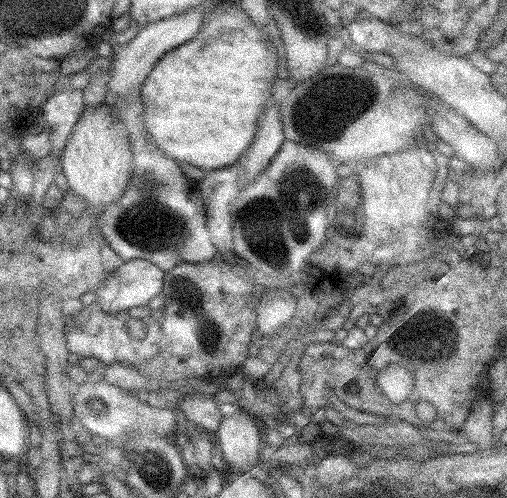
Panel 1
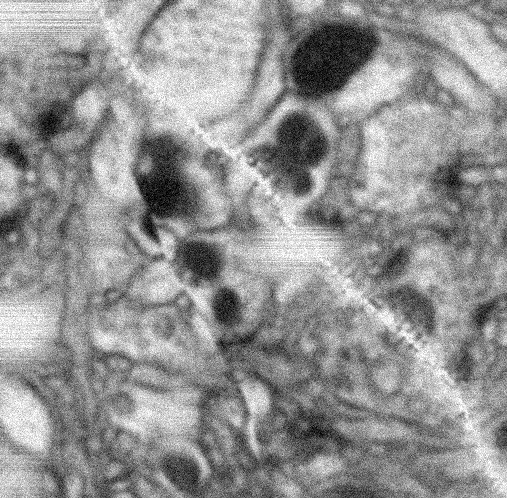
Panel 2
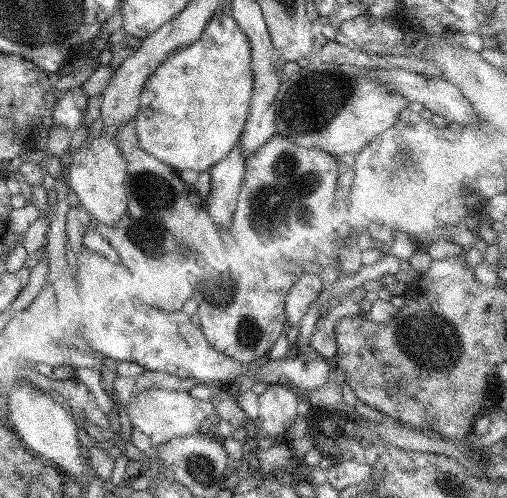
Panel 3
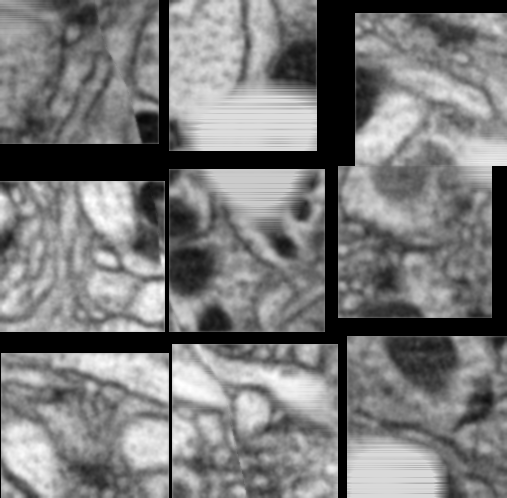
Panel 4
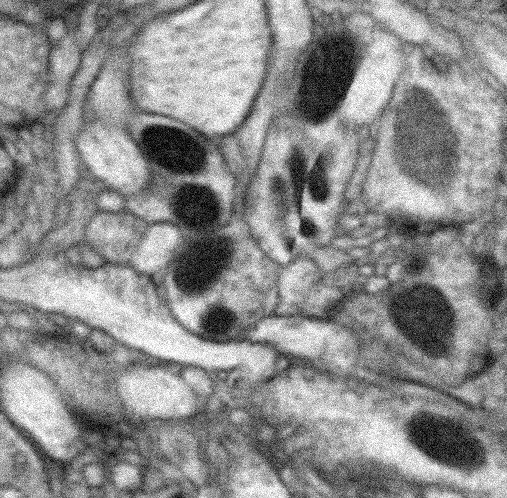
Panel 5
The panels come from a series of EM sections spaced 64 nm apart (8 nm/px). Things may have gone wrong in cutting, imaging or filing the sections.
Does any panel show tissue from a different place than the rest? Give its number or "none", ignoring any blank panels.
none

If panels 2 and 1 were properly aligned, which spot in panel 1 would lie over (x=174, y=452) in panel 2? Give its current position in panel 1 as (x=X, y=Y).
(x=150, y=455)

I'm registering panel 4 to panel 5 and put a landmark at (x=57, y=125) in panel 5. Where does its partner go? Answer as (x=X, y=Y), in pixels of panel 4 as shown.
(x=60, y=135)

